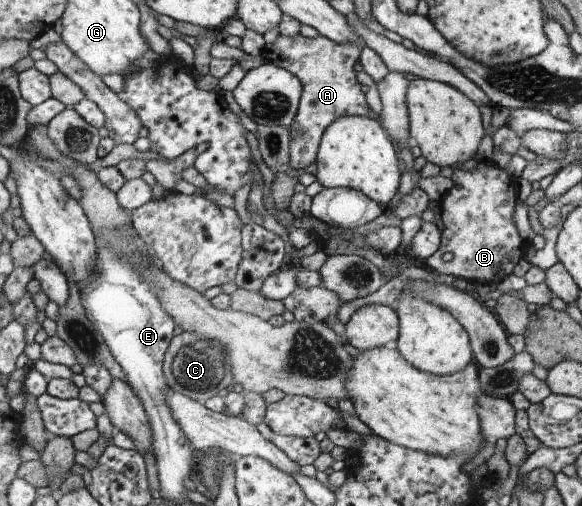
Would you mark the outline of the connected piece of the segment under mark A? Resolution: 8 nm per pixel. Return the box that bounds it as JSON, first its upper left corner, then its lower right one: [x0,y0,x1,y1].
[263,33,373,168]

